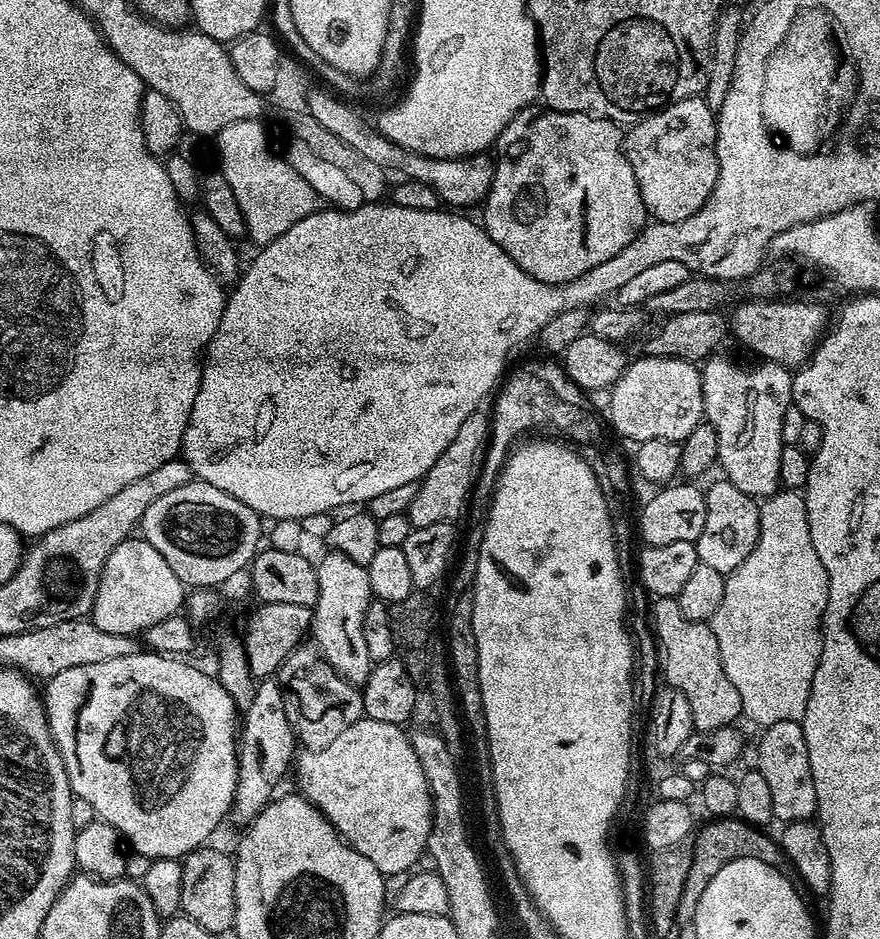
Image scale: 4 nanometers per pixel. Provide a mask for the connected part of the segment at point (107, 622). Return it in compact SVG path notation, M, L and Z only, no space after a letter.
M142 538L122 541L106 558L106 566L98 582L98 594L90 613L92 623L106 634L136 636L143 634L154 622L177 615L186 604L186 586L170 570L170 562Z

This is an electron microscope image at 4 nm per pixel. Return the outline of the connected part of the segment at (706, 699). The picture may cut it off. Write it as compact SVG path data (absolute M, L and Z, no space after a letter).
M662 596L651 601L652 628L656 631L656 644L660 647L660 668L664 671L663 683L667 687L686 694L686 702L690 702L690 714L694 714L695 730L718 730L737 723L742 716L742 698L738 698L738 690L726 678L726 670L722 670L722 654L718 650L718 638L712 633L711 623L702 620L691 620L682 614L682 606L674 596Z

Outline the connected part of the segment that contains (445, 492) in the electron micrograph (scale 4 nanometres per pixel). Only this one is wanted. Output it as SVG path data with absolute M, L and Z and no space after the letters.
M477 410L458 426L458 434L454 434L454 442L442 450L442 458L430 466L423 480L419 481L417 497L406 513L413 528L434 526L434 522L456 522L459 516L465 515L470 504L472 489L480 476L480 467L484 465L484 455L488 449L490 420L483 411Z

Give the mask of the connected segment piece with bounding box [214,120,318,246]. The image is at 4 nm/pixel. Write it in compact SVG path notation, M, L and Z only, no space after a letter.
M260 120L230 122L230 126L221 130L214 140L220 155L218 170L226 182L230 182L230 190L234 190L238 206L242 206L247 239L252 239L256 246L274 242L274 238L286 234L294 222L302 222L302 218L318 210L316 191L306 178L302 178L295 163L287 164L282 157L272 153L268 132L262 125Z

